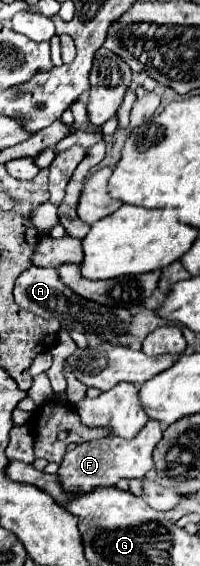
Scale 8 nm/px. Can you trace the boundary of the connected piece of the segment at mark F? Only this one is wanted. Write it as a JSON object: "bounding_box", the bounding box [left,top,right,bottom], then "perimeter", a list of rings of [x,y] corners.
{"bounding_box":[57,420,161,494],"perimeter":[[[149,420],[143,430],[133,440],[123,440],[119,436],[105,436],[93,442],[79,444],[75,450],[67,452],[57,474],[59,484],[67,494],[89,494],[99,486],[115,486],[121,478],[133,480],[143,478],[153,468],[153,448],[161,440],[161,426],[155,420]]]}

